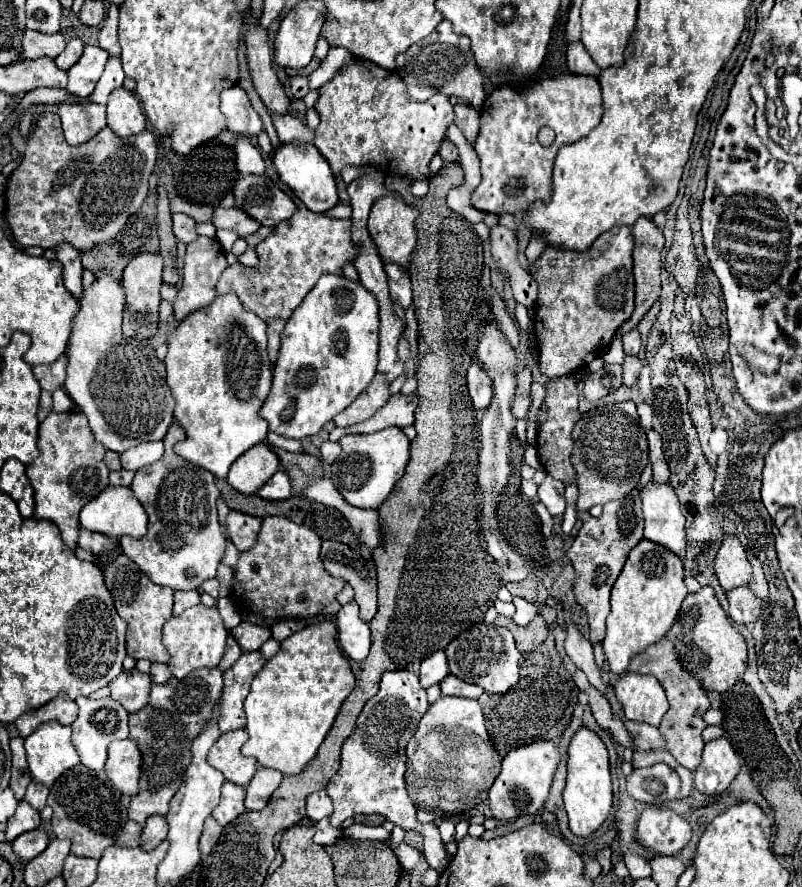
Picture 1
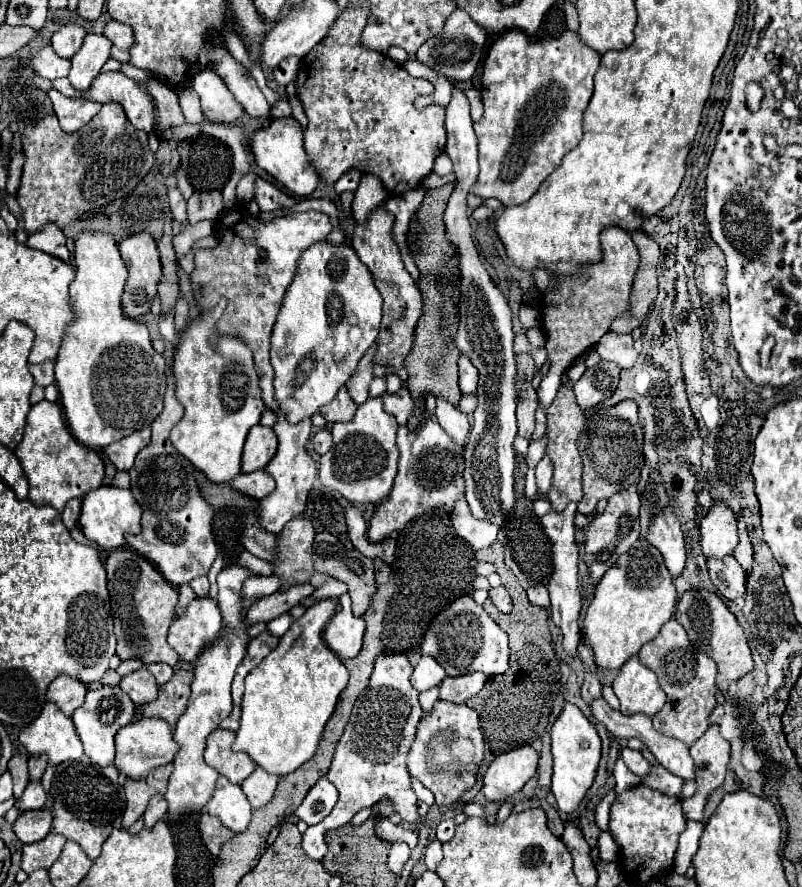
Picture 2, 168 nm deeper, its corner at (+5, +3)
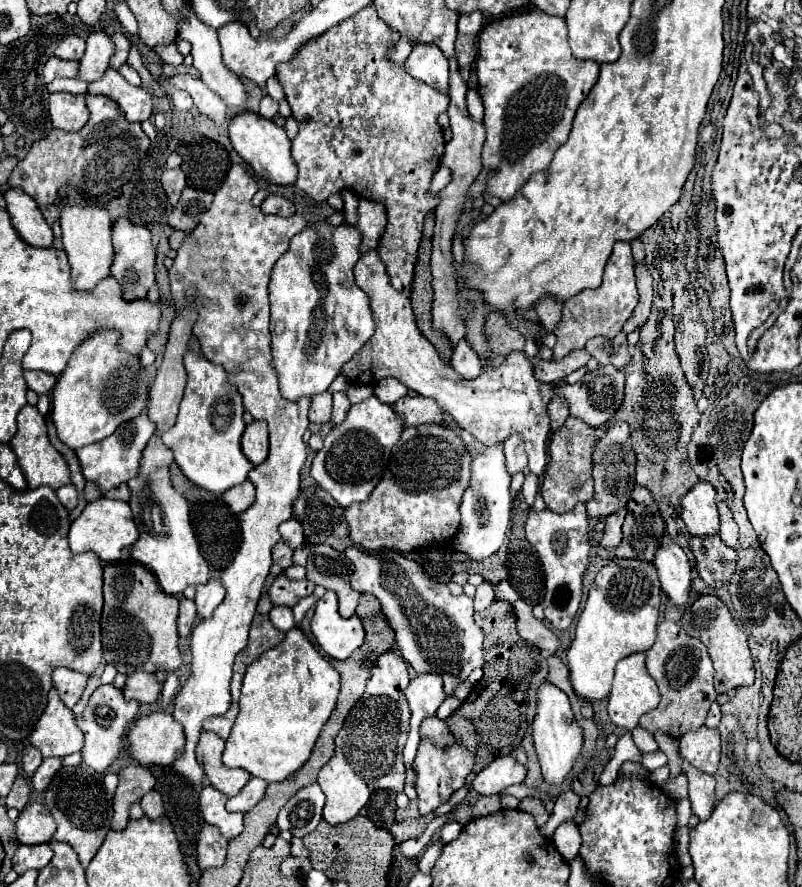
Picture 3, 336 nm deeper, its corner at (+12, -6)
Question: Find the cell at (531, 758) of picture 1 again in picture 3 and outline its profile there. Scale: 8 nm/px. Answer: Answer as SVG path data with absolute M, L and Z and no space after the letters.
M508 754L496 758L484 770L480 770L472 782L472 788L480 796L492 796L492 794L500 794L508 786L522 784L524 776L526 776L524 766L512 754Z

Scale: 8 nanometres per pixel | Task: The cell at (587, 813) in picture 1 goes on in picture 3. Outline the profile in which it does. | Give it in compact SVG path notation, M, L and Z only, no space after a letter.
M544 682L538 690L538 710L536 710L532 728L534 728L534 734L532 734L534 746L540 758L540 766L542 766L542 776L552 788L562 788L568 776L572 774L572 768L582 752L584 732L574 720L568 696L550 682Z

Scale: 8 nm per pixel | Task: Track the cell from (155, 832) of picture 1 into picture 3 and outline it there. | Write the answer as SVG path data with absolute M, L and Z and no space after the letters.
M156 790L148 792L148 794L142 798L140 806L142 806L142 810L144 810L144 816L146 816L146 818L150 818L150 820L156 820L156 818L164 816L162 796L160 796Z

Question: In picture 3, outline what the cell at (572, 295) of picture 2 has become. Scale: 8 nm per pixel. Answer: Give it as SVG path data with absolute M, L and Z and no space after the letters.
M616 242L614 250L606 262L604 280L596 290L584 290L572 298L568 298L562 306L562 318L554 330L556 334L556 346L552 360L562 360L568 352L584 348L584 344L594 336L606 336L614 338L624 322L632 316L634 308L638 304L638 290L636 290L636 278L634 278L634 258L630 252L628 242Z

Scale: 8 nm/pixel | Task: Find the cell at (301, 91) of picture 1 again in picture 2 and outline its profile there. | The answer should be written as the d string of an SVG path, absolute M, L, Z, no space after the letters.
M287 57L275 67L275 81L277 85L285 87L287 83L295 81L299 73L299 57Z

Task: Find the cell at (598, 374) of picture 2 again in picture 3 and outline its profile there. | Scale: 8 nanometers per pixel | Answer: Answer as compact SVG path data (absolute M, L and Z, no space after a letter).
M600 366L598 370L586 372L586 376L576 384L556 384L556 386L550 388L545 384L542 396L543 403L546 406L552 396L560 396L560 398L566 400L570 416L576 416L576 418L584 420L588 426L602 426L614 416L614 412L622 404L622 398L624 398L624 372L616 370L614 366Z

